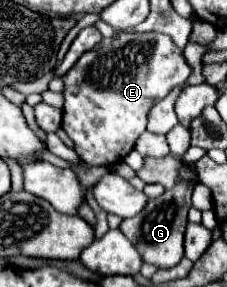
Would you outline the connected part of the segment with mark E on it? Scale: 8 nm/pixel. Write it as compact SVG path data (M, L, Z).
M119 33L111 43L103 43L89 53L87 59L79 59L71 71L63 75L65 81L65 107L63 129L75 141L77 155L89 165L111 165L123 161L133 149L137 137L145 131L147 113L153 103L161 101L175 85L185 83L191 73L191 65L185 61L183 51L163 33Z

